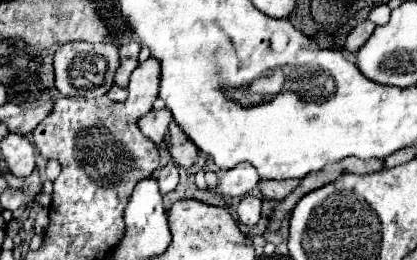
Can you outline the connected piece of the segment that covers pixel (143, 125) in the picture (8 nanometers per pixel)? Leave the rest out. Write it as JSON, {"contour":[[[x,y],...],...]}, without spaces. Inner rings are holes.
{"contour":[[[151,110],[145,116],[141,116],[137,120],[137,126],[141,128],[141,132],[153,140],[155,144],[159,144],[167,132],[167,126],[171,122],[171,112],[169,110]]]}

